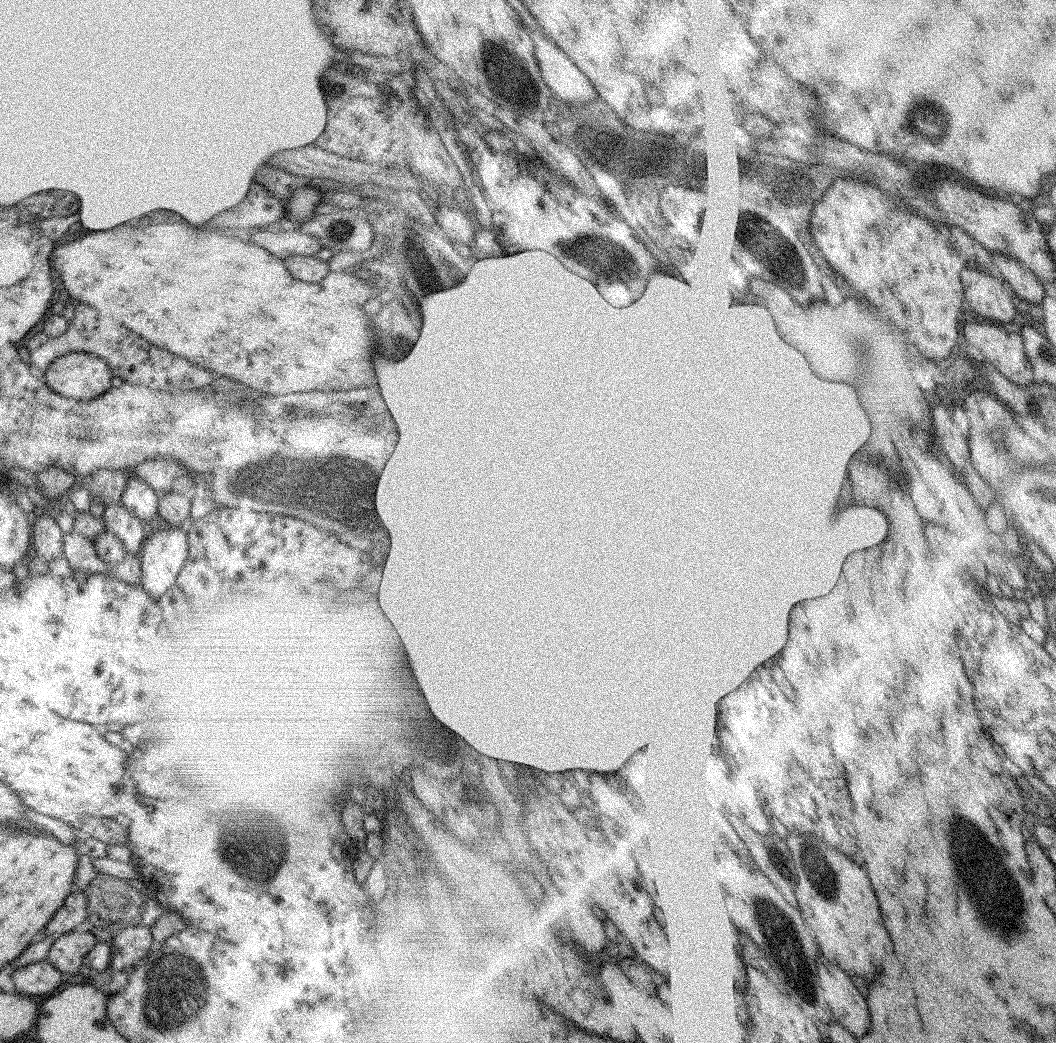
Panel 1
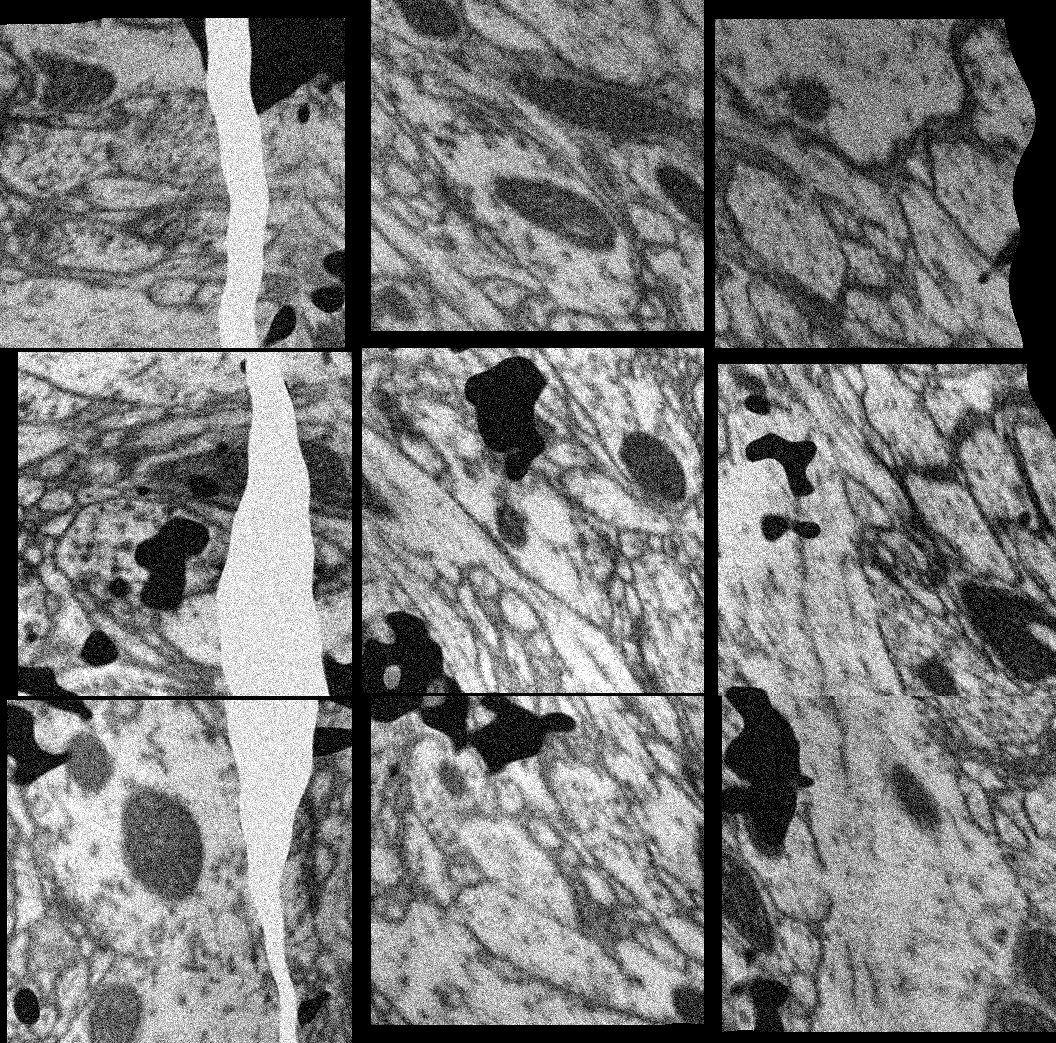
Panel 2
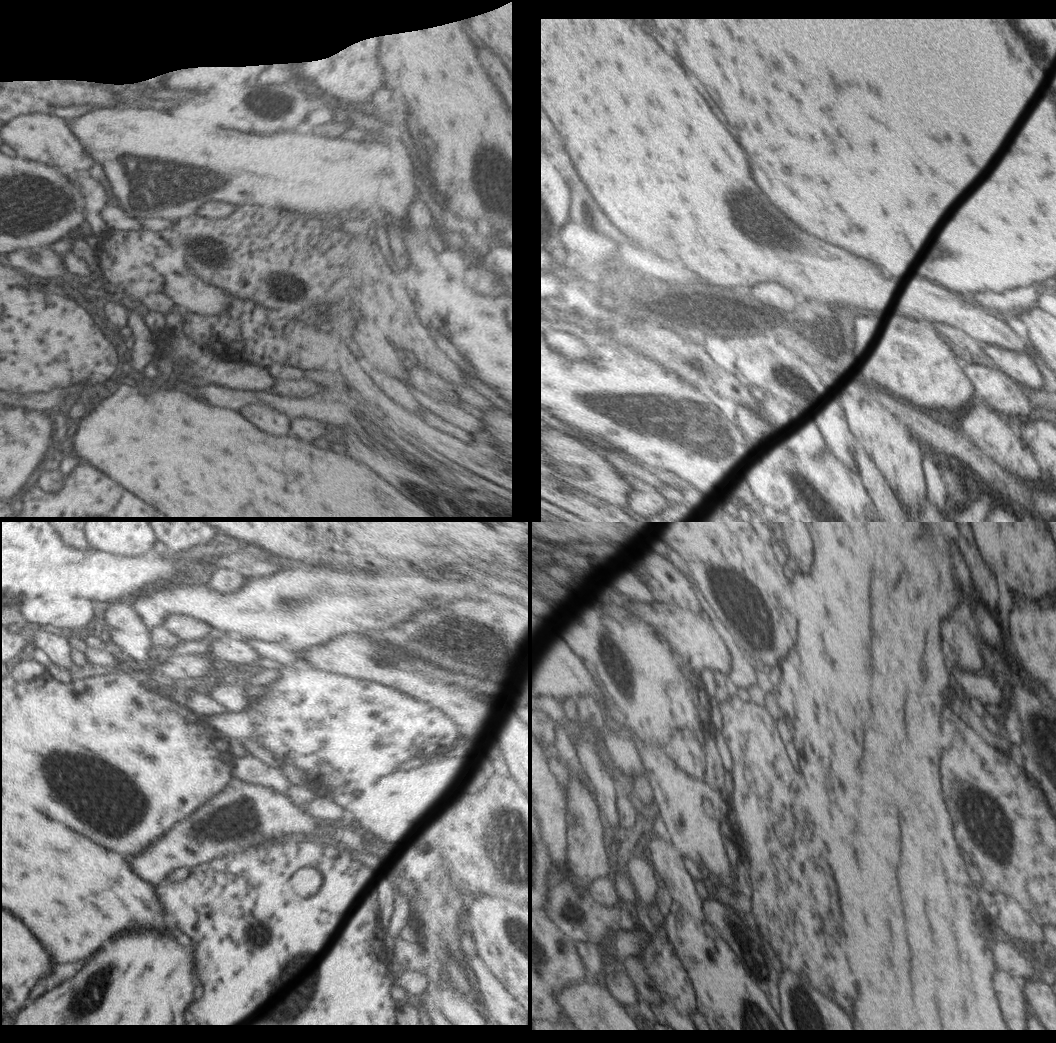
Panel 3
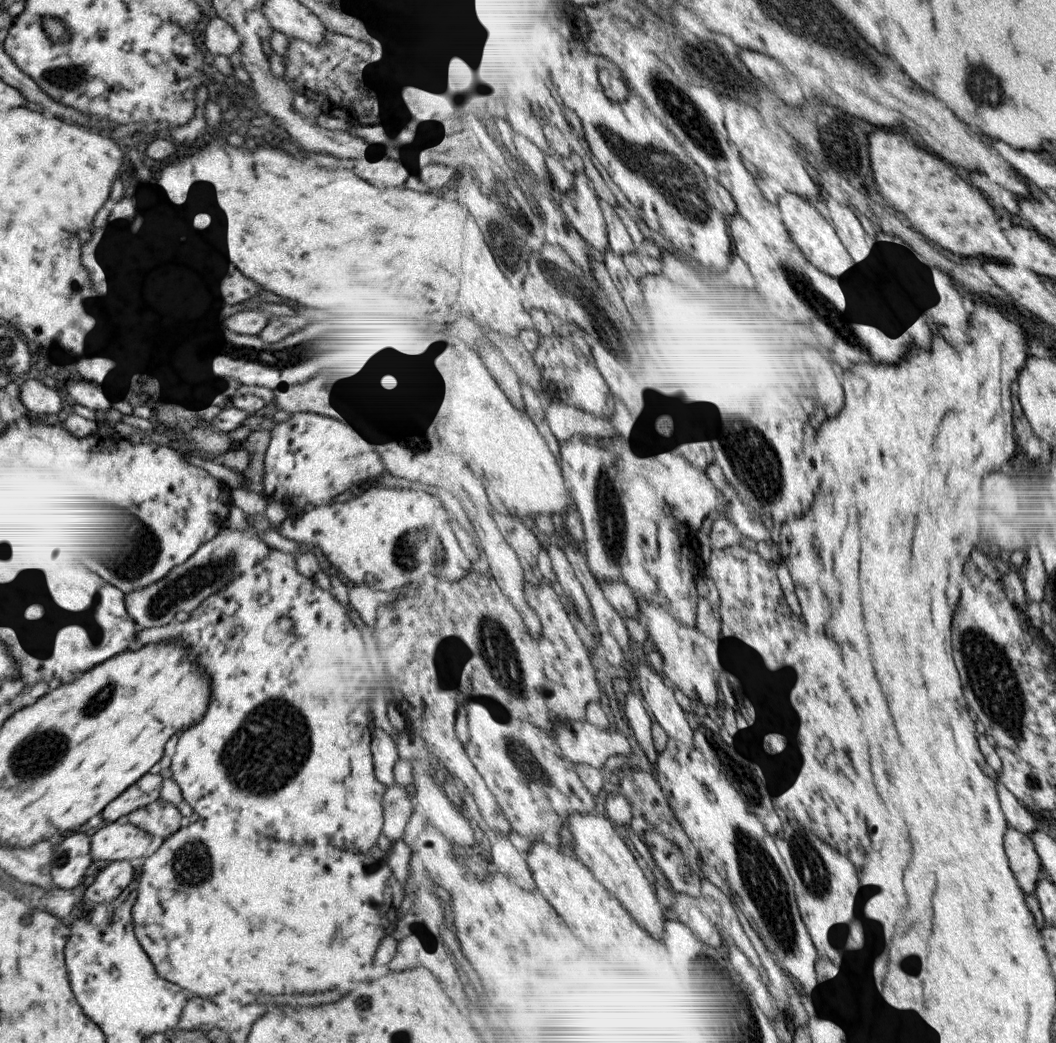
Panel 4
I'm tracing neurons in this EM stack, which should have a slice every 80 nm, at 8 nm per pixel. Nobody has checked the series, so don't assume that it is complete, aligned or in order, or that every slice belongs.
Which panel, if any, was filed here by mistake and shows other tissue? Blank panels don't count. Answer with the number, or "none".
none

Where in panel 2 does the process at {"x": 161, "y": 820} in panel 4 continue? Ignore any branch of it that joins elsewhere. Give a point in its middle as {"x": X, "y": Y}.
{"x": 68, "y": 986}

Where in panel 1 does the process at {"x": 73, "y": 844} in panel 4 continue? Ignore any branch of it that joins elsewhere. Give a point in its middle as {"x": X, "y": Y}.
{"x": 39, "y": 979}

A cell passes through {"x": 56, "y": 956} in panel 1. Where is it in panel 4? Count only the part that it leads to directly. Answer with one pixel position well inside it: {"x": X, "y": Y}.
{"x": 115, "y": 842}

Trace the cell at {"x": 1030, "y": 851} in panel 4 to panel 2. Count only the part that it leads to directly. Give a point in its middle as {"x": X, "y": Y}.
{"x": 980, "y": 802}

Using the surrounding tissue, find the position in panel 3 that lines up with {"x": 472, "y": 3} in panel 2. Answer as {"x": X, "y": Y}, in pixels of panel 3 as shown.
{"x": 573, "y": 216}

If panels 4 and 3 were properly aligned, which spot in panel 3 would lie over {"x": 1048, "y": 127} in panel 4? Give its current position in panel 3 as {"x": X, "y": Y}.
{"x": 1003, "y": 274}

